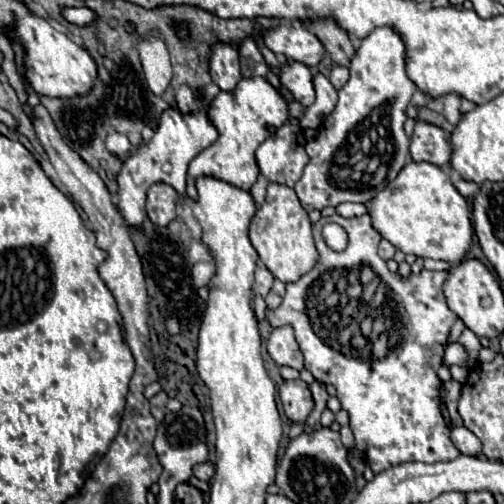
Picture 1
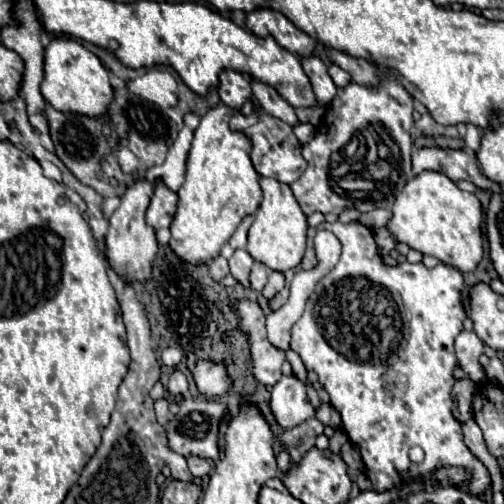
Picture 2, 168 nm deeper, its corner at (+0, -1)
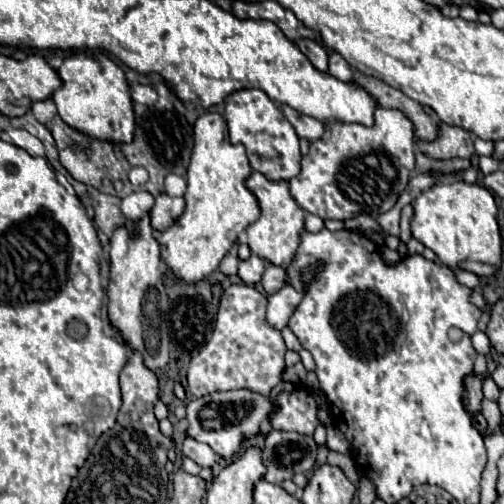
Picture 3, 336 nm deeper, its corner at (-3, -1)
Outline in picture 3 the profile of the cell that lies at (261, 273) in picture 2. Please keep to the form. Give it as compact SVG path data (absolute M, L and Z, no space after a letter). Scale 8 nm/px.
M251 254L247 260L239 262L239 278L247 284L247 286L255 286L261 282L265 272L265 262L261 258L257 258L255 254Z

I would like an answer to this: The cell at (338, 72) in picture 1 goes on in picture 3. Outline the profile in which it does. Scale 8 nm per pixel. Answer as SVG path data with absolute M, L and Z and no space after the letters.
M331 52L331 56L329 56L329 74L333 78L341 80L341 82L351 82L353 80L353 72L351 72L349 64L337 52Z

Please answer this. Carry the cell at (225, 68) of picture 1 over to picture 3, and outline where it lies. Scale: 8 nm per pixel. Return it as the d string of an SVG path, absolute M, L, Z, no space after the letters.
M243 88L225 98L225 120L229 126L229 138L233 144L247 148L249 164L269 180L291 180L301 170L299 138L283 112L271 102L271 98L257 88Z

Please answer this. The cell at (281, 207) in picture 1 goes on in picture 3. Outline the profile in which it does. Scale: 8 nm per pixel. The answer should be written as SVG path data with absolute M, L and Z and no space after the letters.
M253 172L247 180L247 188L255 194L255 198L259 200L261 206L261 216L257 222L253 222L247 228L247 244L251 248L251 252L263 260L269 260L275 266L283 266L287 268L299 248L299 238L301 232L305 230L305 212L303 208L295 202L295 198L289 192L289 184L285 180L279 182L271 182L267 180L263 174Z

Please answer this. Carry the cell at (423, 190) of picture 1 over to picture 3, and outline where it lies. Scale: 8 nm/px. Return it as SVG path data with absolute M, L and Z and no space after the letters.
M435 184L413 200L411 232L431 248L437 258L457 270L469 270L477 276L491 276L501 264L501 230L493 194L479 184Z

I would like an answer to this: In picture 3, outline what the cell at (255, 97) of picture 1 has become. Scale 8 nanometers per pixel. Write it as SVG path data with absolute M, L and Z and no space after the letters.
M217 112L199 116L195 122L195 146L187 168L185 212L171 228L157 234L161 256L175 276L185 282L205 280L217 270L221 258L229 252L239 234L259 218L259 202L245 184L249 176L251 164L247 162L243 146L223 138L223 116Z

